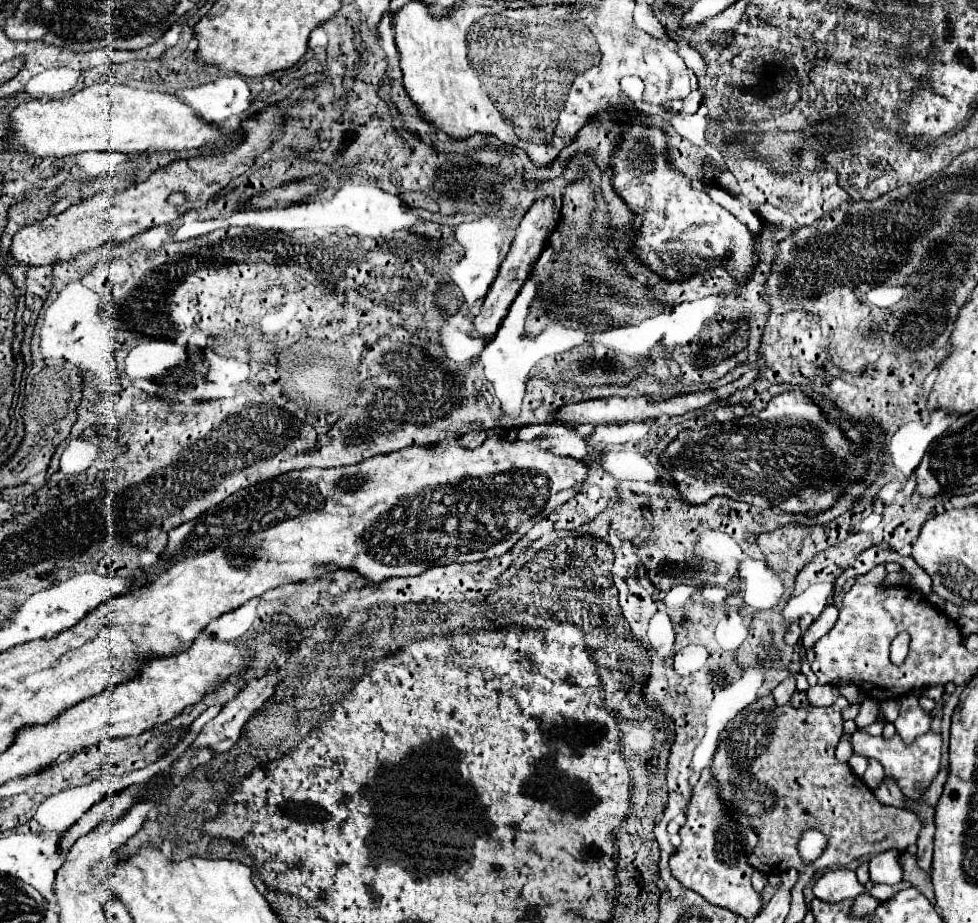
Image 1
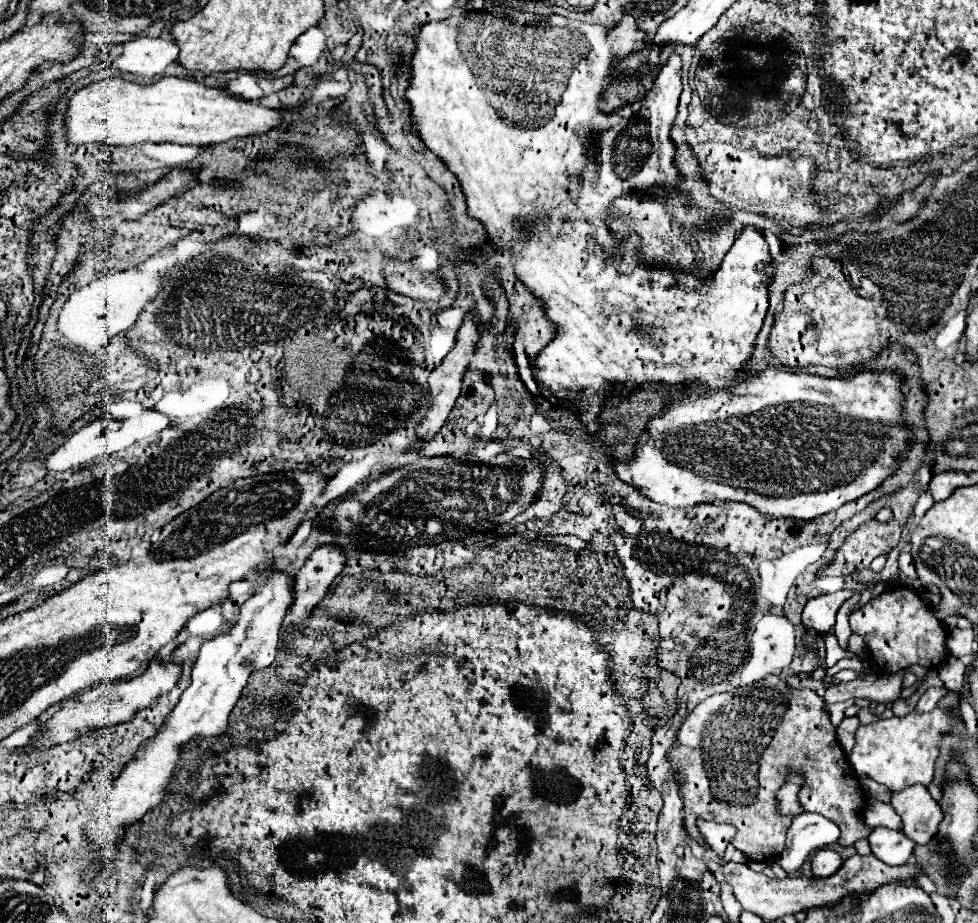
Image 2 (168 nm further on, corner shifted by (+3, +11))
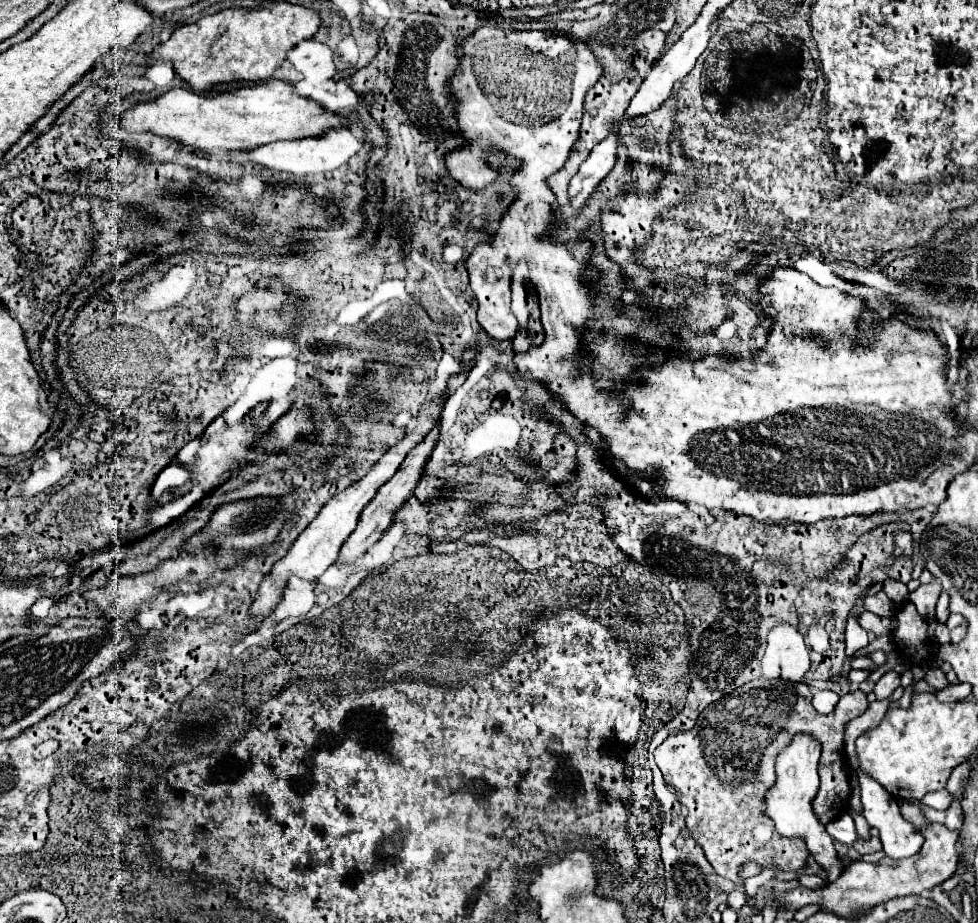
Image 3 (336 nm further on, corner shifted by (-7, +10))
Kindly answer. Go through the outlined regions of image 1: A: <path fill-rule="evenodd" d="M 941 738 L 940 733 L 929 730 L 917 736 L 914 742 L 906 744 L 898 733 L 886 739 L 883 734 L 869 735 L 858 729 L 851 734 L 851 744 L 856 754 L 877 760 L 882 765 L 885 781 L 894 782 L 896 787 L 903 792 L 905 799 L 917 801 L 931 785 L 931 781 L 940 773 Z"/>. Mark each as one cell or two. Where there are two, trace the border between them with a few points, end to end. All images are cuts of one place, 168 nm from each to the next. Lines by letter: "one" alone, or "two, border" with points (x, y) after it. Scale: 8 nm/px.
A: one

